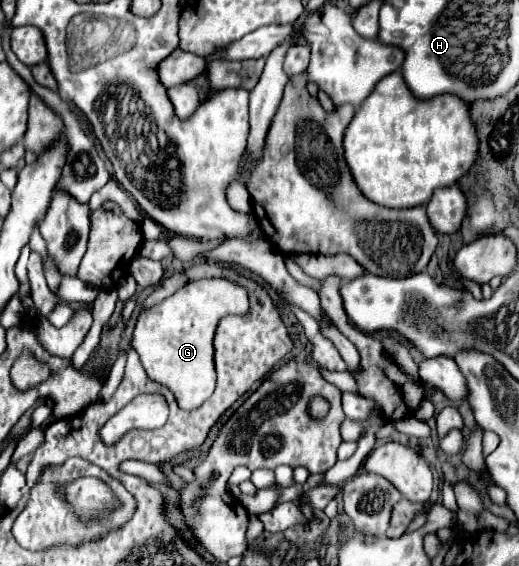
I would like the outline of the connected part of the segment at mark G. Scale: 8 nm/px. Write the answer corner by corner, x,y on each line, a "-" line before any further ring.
228,278
194,280
160,304
140,312
130,346
138,352
148,378
170,388
182,410
194,410
208,400
216,388
212,344
216,322
224,316
242,316
248,308
250,298
244,286
230,282

